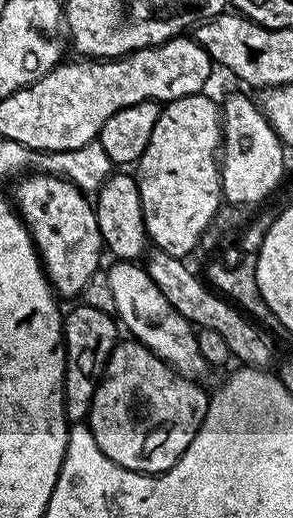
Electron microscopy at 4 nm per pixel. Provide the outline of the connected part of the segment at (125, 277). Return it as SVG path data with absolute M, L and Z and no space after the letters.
M116 260L114 264L107 273L107 289L115 304L114 316L121 322L122 328L126 332L128 329L131 332L128 334L134 340L140 341L146 349L156 353L172 369L182 374L199 375L195 373L206 370L208 364L197 347L196 330L192 322L186 321L169 303L169 299L157 291L157 283L149 279L146 268L133 261Z

